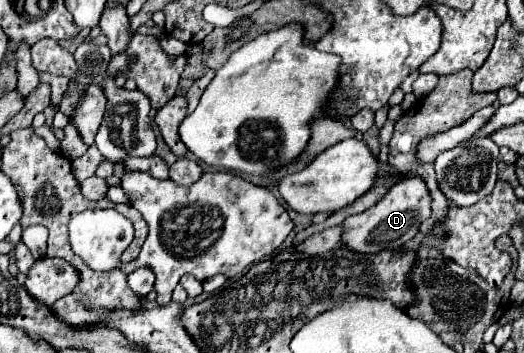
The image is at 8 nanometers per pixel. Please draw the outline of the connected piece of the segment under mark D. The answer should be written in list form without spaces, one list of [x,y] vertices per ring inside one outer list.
[[[405,178],[399,180],[389,188],[389,192],[371,208],[367,208],[361,214],[349,216],[343,222],[343,240],[345,244],[355,252],[375,254],[381,250],[397,250],[403,244],[407,244],[417,232],[421,222],[425,222],[431,216],[431,194],[425,182],[421,178]]]

